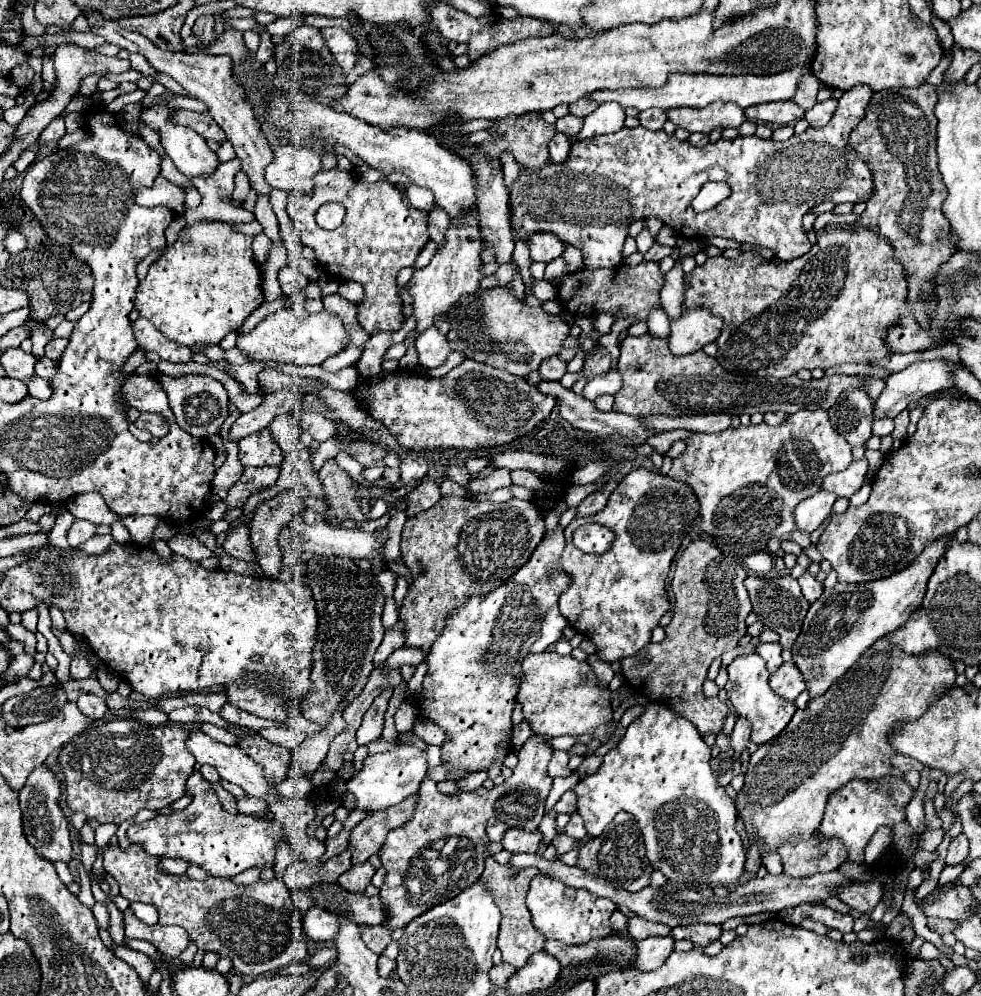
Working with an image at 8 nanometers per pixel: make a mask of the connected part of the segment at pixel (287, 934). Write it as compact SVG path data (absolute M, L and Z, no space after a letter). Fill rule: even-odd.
M131 843L125 849L119 845L107 845L103 853L105 873L109 873L119 883L123 897L127 897L129 901L141 901L141 903L155 905L159 909L159 925L179 925L189 933L189 939L195 941L199 949L215 951L219 955L229 955L237 973L255 977L267 971L275 971L279 967L293 965L307 955L307 941L295 939L299 929L297 929L297 921L293 919L293 915L297 911L293 907L291 891L287 889L283 881L279 879L261 881L259 879L251 885L235 885L229 879L221 879L221 877L209 877L205 881L197 881L187 875L163 873L159 869L159 863L161 863L161 857L149 855L143 845L135 845L135 843Z

